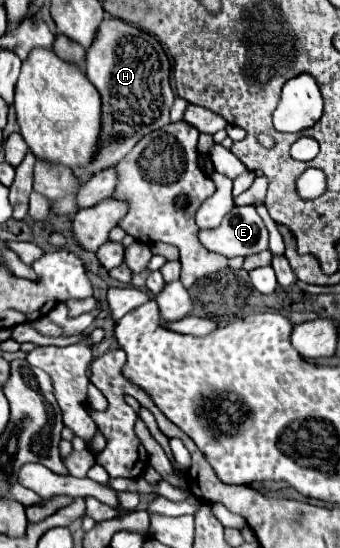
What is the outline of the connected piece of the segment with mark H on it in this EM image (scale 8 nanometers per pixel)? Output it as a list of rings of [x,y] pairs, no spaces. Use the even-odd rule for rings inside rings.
[[[107,18],[101,24],[97,40],[87,50],[85,74],[103,98],[103,134],[95,162],[87,170],[73,170],[77,178],[83,178],[85,172],[91,176],[121,162],[145,134],[169,124],[169,110],[175,100],[169,84],[171,64],[163,46],[145,30],[119,18]]]

